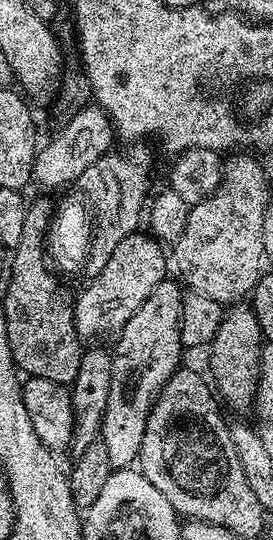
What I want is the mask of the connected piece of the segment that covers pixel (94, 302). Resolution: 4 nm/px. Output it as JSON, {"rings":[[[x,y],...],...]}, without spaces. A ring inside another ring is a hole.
{"rings":[[[146,232],[132,233],[118,244],[103,270],[99,274],[93,275],[92,282],[94,283],[74,302],[74,323],[79,338],[89,340],[89,338],[102,338],[105,334],[114,336],[124,328],[124,324],[128,324],[128,320],[134,315],[136,308],[140,308],[140,304],[144,304],[144,300],[148,300],[148,296],[152,296],[152,292],[167,277],[168,254],[167,251],[165,254],[162,250],[165,250],[163,243]]]}

